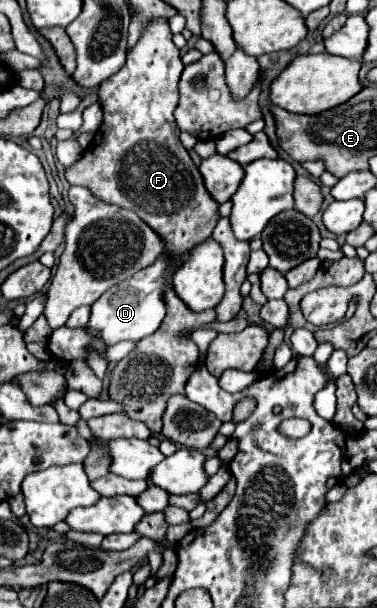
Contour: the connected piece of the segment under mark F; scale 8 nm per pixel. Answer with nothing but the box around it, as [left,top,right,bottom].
[66,20,218,262]

